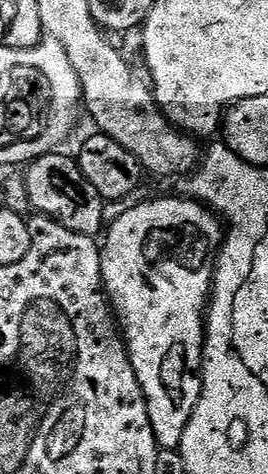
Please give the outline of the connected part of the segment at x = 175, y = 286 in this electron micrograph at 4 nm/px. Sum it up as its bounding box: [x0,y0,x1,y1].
[100,198,223,450]

